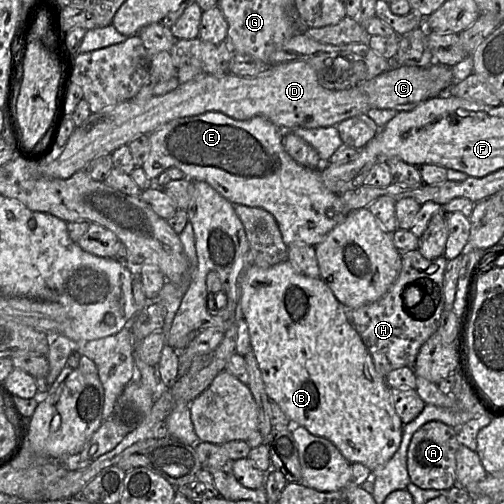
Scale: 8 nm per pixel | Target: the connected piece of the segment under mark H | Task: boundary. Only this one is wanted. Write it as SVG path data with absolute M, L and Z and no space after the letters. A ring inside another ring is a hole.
M418 249L401 257L401 271L389 291L383 297L355 309L345 308L346 317L370 354L375 370L383 377L395 369L414 366L420 348L438 330L443 312L443 280L448 260L443 256L434 260L428 260L421 255ZM417 281L424 283L423 299L415 306L407 307L404 303L404 292Z

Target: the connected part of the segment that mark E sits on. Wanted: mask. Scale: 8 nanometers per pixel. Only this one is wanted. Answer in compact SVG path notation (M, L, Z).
M209 111L170 121L149 136L150 152L141 168L150 179L156 180L168 168L176 167L184 172L185 178L207 182L234 205L262 208L275 218L287 246L306 244L315 248L351 212L341 195L325 187L320 169L306 168L290 157L282 144L282 130L262 116L237 120L221 112Z

